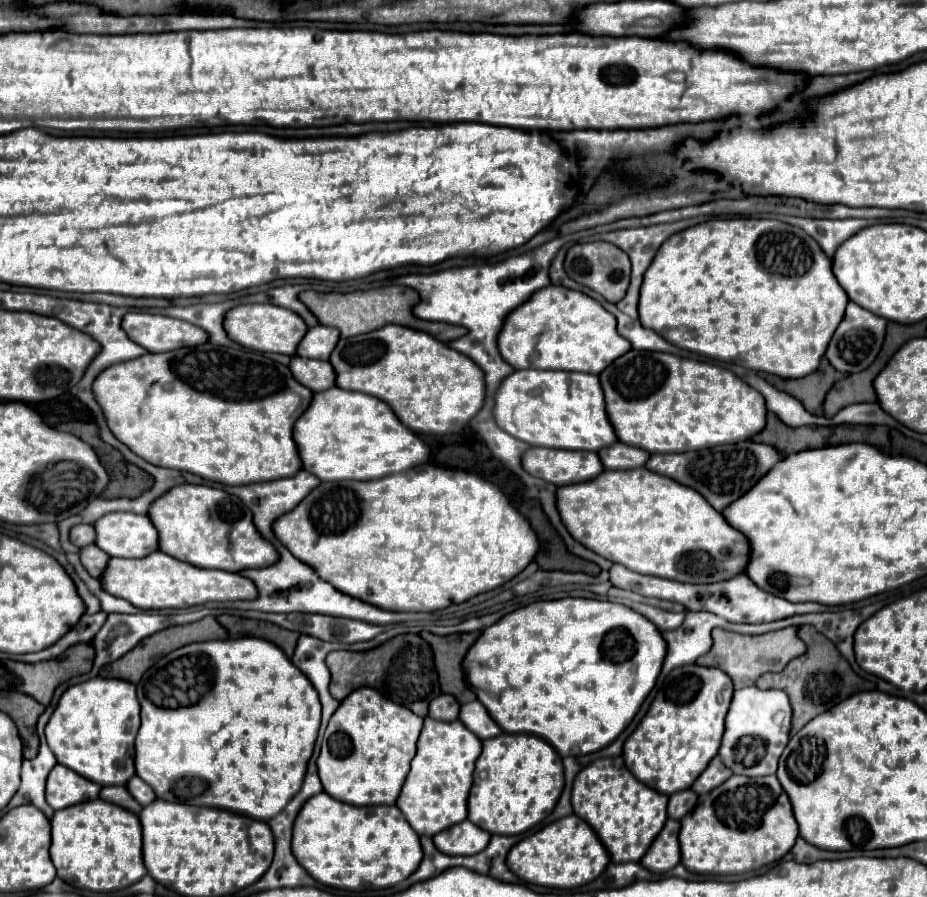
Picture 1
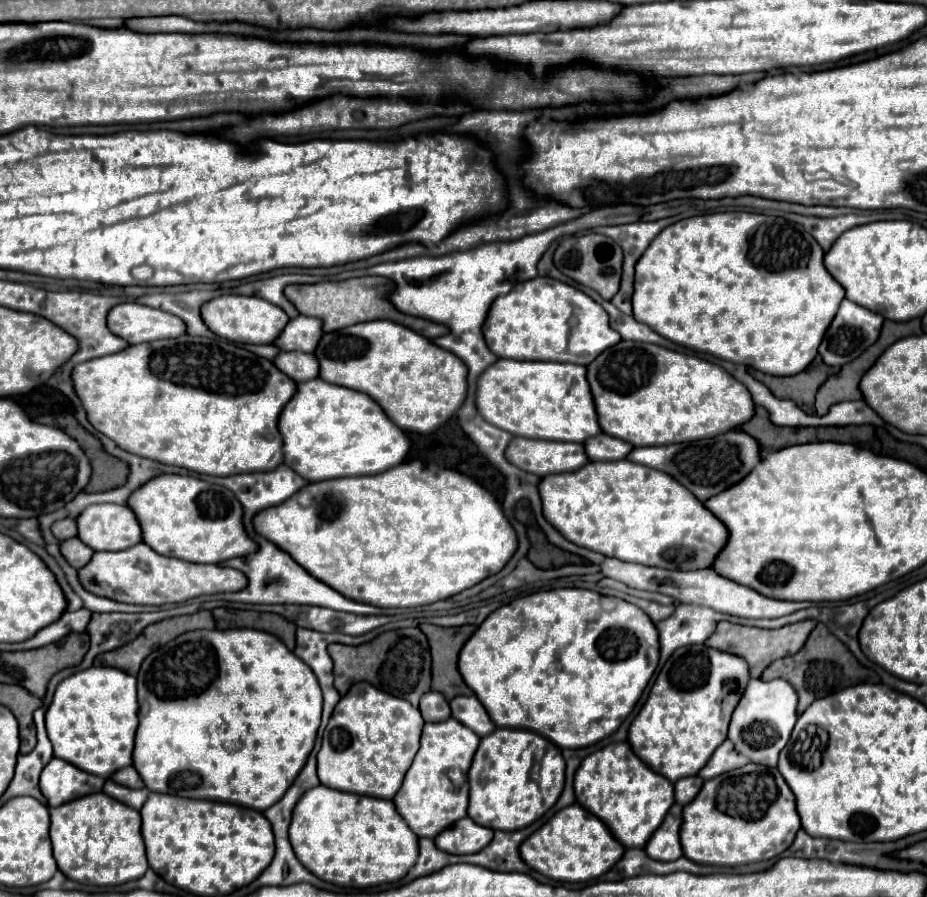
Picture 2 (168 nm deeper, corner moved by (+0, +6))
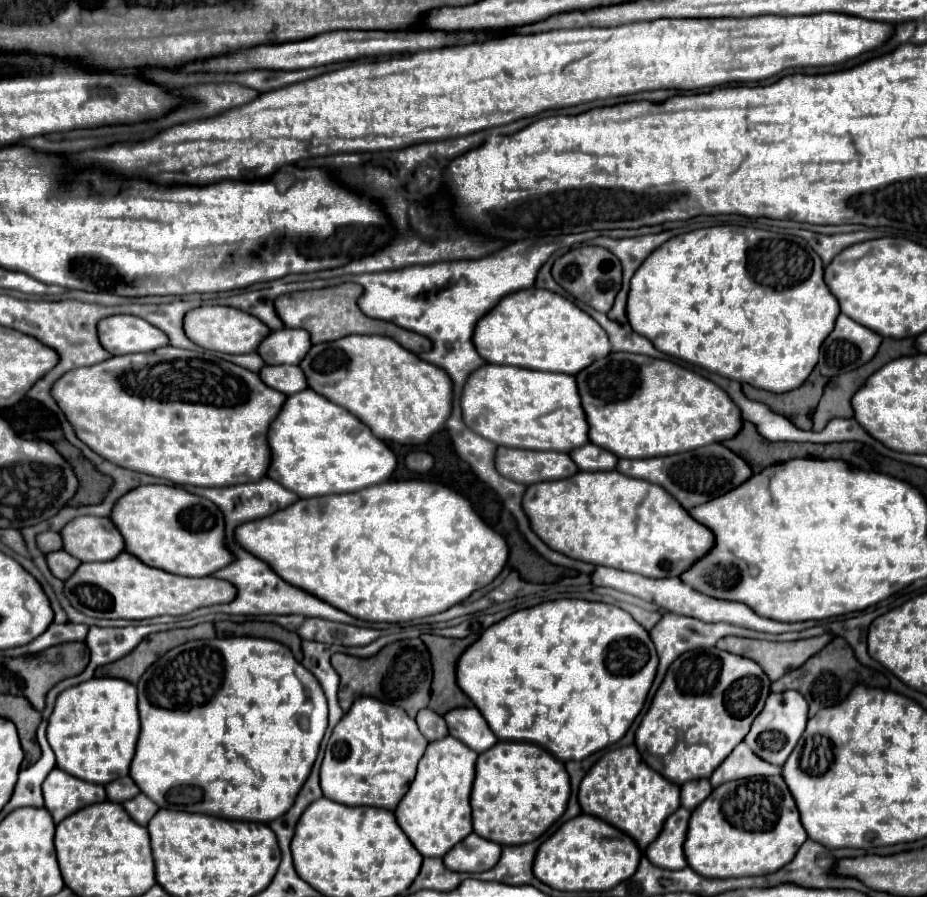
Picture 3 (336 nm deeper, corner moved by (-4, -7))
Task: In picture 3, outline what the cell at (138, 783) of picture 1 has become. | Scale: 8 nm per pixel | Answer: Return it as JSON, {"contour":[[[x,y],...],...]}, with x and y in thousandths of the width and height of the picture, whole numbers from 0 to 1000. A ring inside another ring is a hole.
{"contour":[[[136,865],[136,867],[127,867],[119,874],[114,874],[114,885],[117,885],[117,892],[121,892],[121,894],[134,894],[138,890],[149,887],[151,878],[145,874],[145,870],[140,865]]]}

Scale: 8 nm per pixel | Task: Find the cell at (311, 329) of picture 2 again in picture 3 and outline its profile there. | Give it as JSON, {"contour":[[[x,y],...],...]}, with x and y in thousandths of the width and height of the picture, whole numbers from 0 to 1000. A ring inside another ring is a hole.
{"contour":[[[298,368],[280,386],[278,395],[283,401],[298,401],[289,406],[324,406],[332,395],[337,381],[330,368]]]}

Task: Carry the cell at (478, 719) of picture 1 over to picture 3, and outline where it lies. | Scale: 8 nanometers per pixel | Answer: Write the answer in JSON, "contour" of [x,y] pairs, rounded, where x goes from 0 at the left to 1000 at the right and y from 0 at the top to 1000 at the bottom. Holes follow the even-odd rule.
{"contour":[[[511,787],[490,789],[483,796],[479,796],[479,803],[483,807],[485,821],[494,823],[496,827],[501,827],[513,838],[522,838],[537,827],[529,809],[522,805],[522,798],[518,796],[518,792],[513,792]]]}

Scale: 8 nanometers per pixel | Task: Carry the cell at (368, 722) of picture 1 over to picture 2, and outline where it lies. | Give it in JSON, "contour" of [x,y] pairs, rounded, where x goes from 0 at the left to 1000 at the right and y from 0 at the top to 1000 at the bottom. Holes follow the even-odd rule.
{"contour":[[[384,761],[362,786],[343,837],[345,873],[384,886],[423,891],[451,837],[457,802],[440,781],[406,768],[399,761]]]}

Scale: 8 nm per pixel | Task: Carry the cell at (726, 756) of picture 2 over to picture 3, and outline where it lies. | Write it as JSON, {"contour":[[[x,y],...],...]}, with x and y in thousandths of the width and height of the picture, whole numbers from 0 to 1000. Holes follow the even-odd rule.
{"contour":[[[798,827],[785,841],[785,845],[770,858],[770,863],[766,865],[766,874],[768,878],[772,878],[781,872],[796,870],[796,867],[835,865],[835,863],[841,863],[841,854],[828,854],[828,849],[816,845],[816,841],[811,841],[811,836],[807,836],[807,832]]]}

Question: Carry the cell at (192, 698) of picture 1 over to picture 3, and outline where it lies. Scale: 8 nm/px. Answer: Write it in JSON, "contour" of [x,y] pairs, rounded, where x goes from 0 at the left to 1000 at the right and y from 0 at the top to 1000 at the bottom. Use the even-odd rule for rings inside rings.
{"contour":[[[231,711],[231,713],[207,713],[196,720],[186,722],[181,729],[170,734],[151,756],[149,760],[149,793],[153,814],[151,814],[147,841],[140,854],[142,870],[151,876],[153,885],[164,890],[173,901],[186,903],[201,903],[201,905],[218,905],[218,907],[235,907],[242,912],[252,914],[268,914],[268,916],[283,916],[289,919],[317,896],[326,874],[334,865],[339,847],[345,836],[345,827],[350,823],[354,809],[354,787],[345,763],[341,760],[339,751],[332,749],[326,740],[319,738],[313,722],[302,716],[285,713],[285,711]]]}

